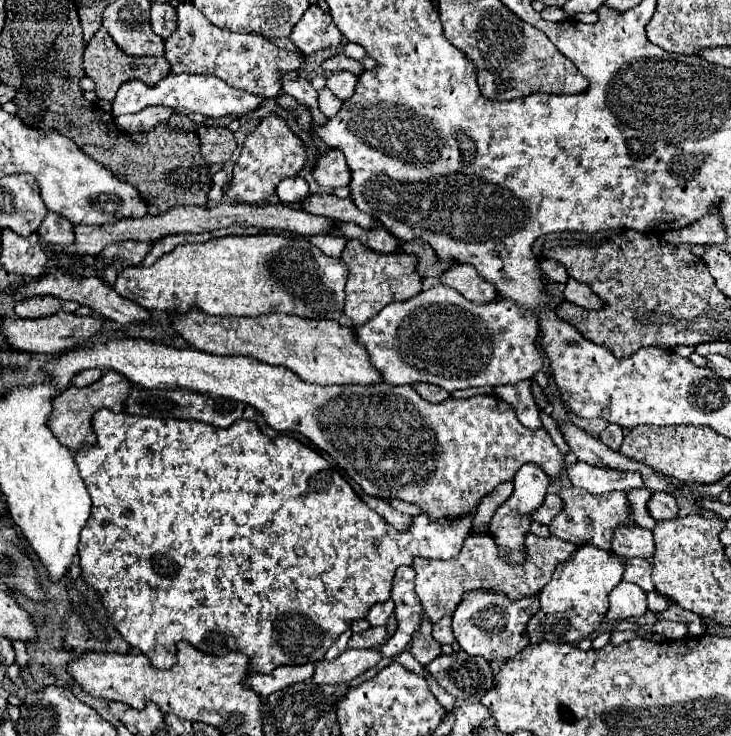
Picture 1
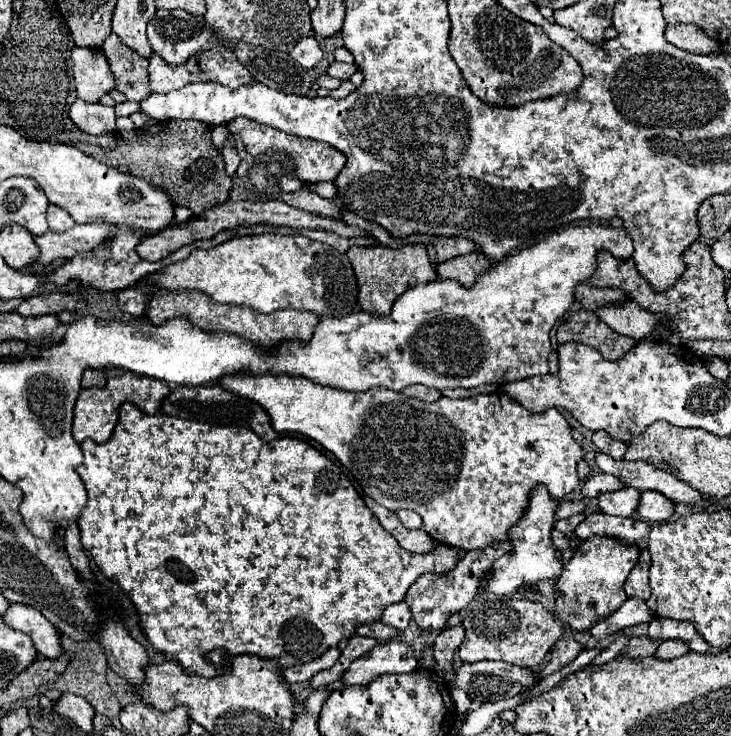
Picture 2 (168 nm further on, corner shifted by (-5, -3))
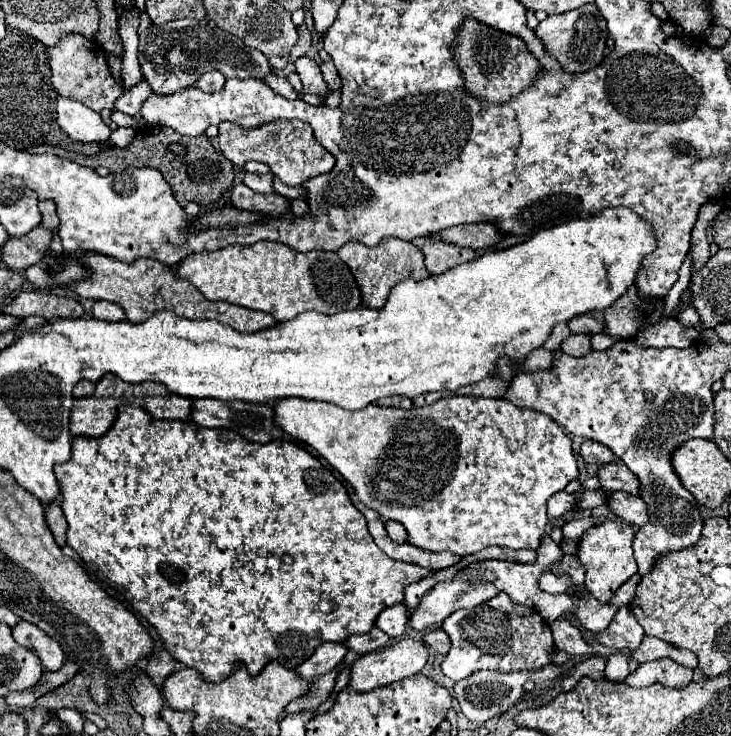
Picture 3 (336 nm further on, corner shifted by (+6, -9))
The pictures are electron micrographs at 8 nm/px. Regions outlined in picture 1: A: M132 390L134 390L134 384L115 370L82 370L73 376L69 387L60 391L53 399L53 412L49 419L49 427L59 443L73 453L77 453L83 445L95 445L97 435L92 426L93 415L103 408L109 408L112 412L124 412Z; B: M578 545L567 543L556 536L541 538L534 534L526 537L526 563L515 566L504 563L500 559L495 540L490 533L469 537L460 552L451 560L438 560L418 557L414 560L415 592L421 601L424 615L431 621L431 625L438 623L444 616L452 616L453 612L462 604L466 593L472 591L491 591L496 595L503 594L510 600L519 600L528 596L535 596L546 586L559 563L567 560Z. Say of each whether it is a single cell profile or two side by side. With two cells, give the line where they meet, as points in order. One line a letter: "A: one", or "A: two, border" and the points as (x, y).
A: two, border (104, 371), (96, 381), (88, 385), (77, 386), (71, 384)
B: one

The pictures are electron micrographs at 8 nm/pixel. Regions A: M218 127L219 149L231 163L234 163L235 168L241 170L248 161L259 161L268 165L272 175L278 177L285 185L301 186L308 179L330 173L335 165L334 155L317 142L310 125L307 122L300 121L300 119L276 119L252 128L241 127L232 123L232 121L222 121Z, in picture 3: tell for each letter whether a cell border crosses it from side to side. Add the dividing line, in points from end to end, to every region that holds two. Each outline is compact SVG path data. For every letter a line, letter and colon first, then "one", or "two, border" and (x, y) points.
A: one

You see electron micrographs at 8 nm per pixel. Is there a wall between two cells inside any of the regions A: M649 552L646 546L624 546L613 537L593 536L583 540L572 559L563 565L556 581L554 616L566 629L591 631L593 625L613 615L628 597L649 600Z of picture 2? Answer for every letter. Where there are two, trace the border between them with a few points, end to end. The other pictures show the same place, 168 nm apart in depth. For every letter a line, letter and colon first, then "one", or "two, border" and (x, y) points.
A: two, border (640, 547), (638, 559), (627, 574), (624, 582), (624, 591), (628, 596)

